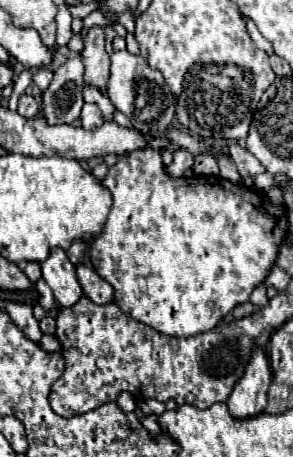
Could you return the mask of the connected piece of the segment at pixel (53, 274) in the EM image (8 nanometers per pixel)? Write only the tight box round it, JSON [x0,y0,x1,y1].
[42,248,84,306]

